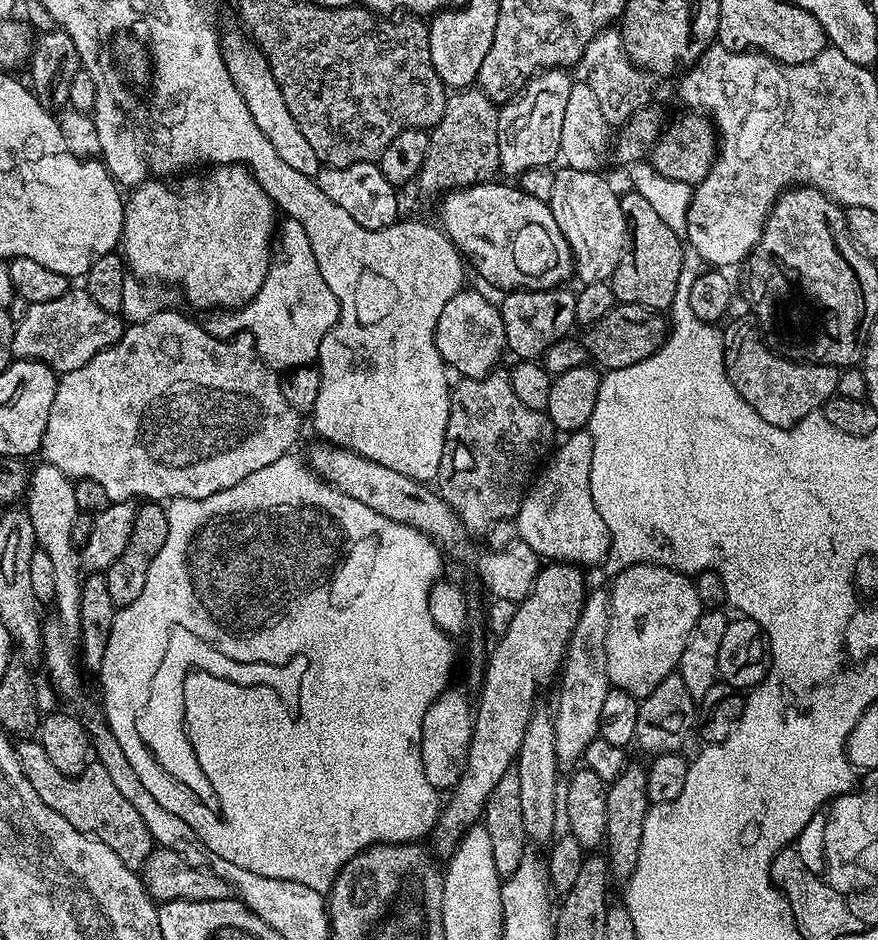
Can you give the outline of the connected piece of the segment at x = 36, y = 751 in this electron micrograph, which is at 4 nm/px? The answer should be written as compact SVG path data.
M36 738L19 741L18 755L30 786L38 790L38 798L42 798L50 810L62 814L74 830L110 846L110 850L114 850L128 868L143 869L154 851L152 835L150 830L146 830L146 822L142 822L142 814L138 814L138 810L134 810L134 806L130 806L127 798L114 787L110 774L106 774L106 766L92 762L80 776L67 776L54 766L54 762L50 762L50 758L46 758L46 750Z

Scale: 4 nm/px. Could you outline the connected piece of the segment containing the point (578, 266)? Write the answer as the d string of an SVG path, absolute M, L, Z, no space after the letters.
M560 166L555 173L554 186L547 201L554 214L554 222L558 222L558 230L562 230L572 251L575 279L580 279L581 285L607 284L614 270L618 270L618 262L630 239L630 229L620 205L621 193L615 192L611 182L600 176L604 174L599 171L587 172Z

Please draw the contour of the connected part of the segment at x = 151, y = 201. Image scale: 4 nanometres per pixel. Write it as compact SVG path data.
M221 164L219 166L209 167L199 174L184 174L179 178L153 178L145 180L144 183L138 184L135 188L131 189L124 206L122 255L126 261L127 271L135 279L141 282L159 282L164 286L177 284L184 291L185 298L196 308L239 310L256 297L268 273L268 266L274 259L274 229L278 224L276 216L278 217L276 205L272 203L272 200L266 194L266 190L262 190L260 183L252 177L251 172L243 164Z

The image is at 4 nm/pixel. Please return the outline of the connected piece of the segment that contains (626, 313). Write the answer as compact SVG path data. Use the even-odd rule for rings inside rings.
M617 303L616 307L606 313L598 322L587 325L583 333L584 349L589 357L601 369L611 370L622 366L634 366L634 362L642 362L642 358L650 358L662 346L665 336L670 331L670 324L663 320L659 311L643 308L637 304Z

